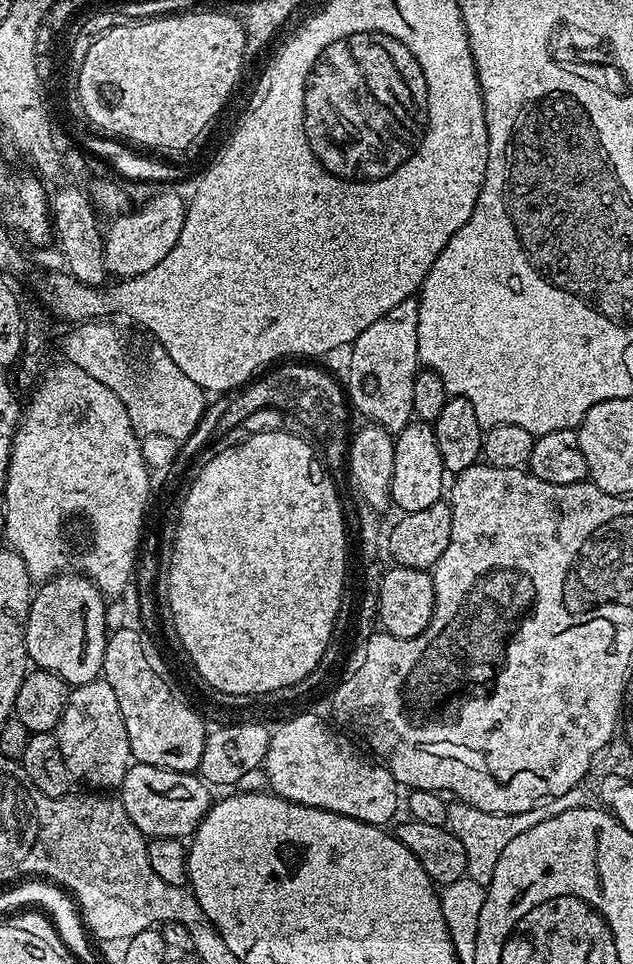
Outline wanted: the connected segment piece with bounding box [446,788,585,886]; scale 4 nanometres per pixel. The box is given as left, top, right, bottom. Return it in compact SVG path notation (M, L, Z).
M571 788L566 790L566 794L556 796L554 800L543 801L542 806L518 814L487 812L486 810L478 810L473 804L463 802L449 803L446 827L454 834L454 838L458 838L458 842L462 842L462 846L466 849L467 879L485 886L489 884L494 878L494 866L498 866L498 857L502 854L502 850L506 850L506 846L513 838L518 838L518 834L530 830L530 826L538 826L538 822L546 822L547 816L552 815L552 809L555 807L565 808L571 803L585 804L584 788Z

